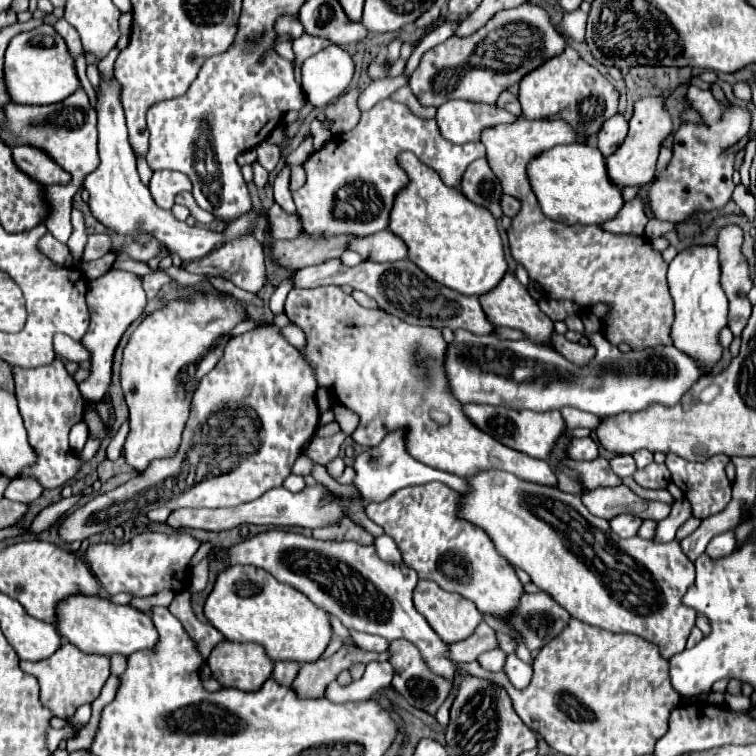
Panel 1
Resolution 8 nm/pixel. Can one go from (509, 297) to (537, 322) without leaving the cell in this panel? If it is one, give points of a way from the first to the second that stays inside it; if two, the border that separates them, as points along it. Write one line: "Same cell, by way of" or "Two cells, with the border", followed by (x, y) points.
Same cell, by way of (522, 304)

